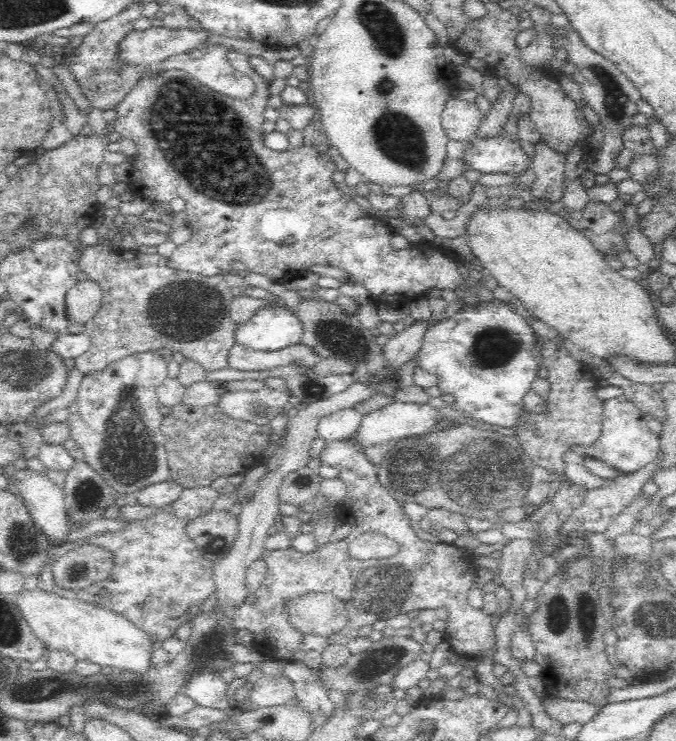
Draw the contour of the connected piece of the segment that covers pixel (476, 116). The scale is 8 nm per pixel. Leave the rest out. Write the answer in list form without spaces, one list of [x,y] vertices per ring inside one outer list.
[[[460,95],[449,96],[439,114],[440,126],[448,140],[463,141],[478,130],[483,119],[476,103]]]

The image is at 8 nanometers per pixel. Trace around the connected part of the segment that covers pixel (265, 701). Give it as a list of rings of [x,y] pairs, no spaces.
[[[263,660],[257,666],[261,669],[262,677],[253,684],[253,688],[249,692],[248,697],[252,705],[255,706],[255,710],[264,707],[278,706],[297,698],[296,685],[294,685],[294,681],[290,680],[290,677],[286,676],[283,660]]]

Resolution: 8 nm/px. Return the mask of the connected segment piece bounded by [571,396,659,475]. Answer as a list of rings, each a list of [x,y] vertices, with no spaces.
[[[624,396],[606,400],[603,412],[601,432],[594,440],[594,444],[576,444],[571,450],[584,459],[592,458],[592,460],[600,460],[608,464],[610,468],[620,472],[620,475],[636,473],[657,455],[659,438],[647,428],[648,419],[638,411],[634,403]]]

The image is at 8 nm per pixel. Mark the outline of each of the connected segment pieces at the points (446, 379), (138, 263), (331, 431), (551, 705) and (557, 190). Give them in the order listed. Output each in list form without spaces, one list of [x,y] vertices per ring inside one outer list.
[[[495,299],[492,304],[476,304],[429,325],[422,335],[418,363],[437,378],[436,385],[443,394],[454,398],[450,406],[456,412],[462,412],[491,429],[509,429],[524,405],[524,396],[536,378],[538,368],[542,367],[533,334],[525,319],[515,313],[508,303]]]
[[[100,241],[86,246],[78,257],[78,268],[96,283],[102,298],[96,316],[85,324],[91,338],[91,345],[74,359],[74,366],[81,373],[104,368],[109,362],[134,354],[158,348],[169,348],[180,352],[186,358],[200,363],[208,372],[227,368],[227,354],[235,345],[233,339],[234,321],[229,315],[231,288],[222,275],[200,276],[180,272],[165,265],[166,258],[155,251],[110,250],[107,243]]]
[[[344,408],[327,413],[318,420],[317,436],[324,441],[345,441],[362,420],[362,414],[357,409]]]
[[[548,695],[543,697],[542,708],[554,722],[563,725],[572,723],[584,724],[600,710],[596,709],[589,702],[582,700],[571,701],[560,698],[558,695],[550,696],[550,698],[548,698]]]
[[[545,144],[535,146],[531,168],[536,178],[531,184],[531,194],[538,199],[558,202],[565,188],[565,158],[566,155],[550,150]]]

